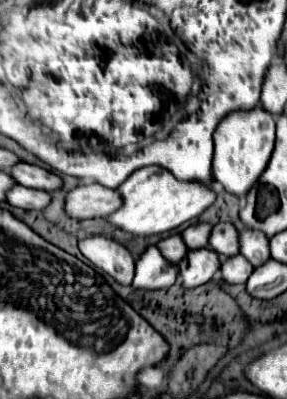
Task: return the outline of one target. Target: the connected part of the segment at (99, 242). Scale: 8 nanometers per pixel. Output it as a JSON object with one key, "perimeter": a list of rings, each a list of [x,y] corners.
{"perimeter":[[[93,235],[79,241],[81,253],[99,269],[109,273],[121,285],[131,285],[135,277],[135,259],[127,247],[115,239]]]}

